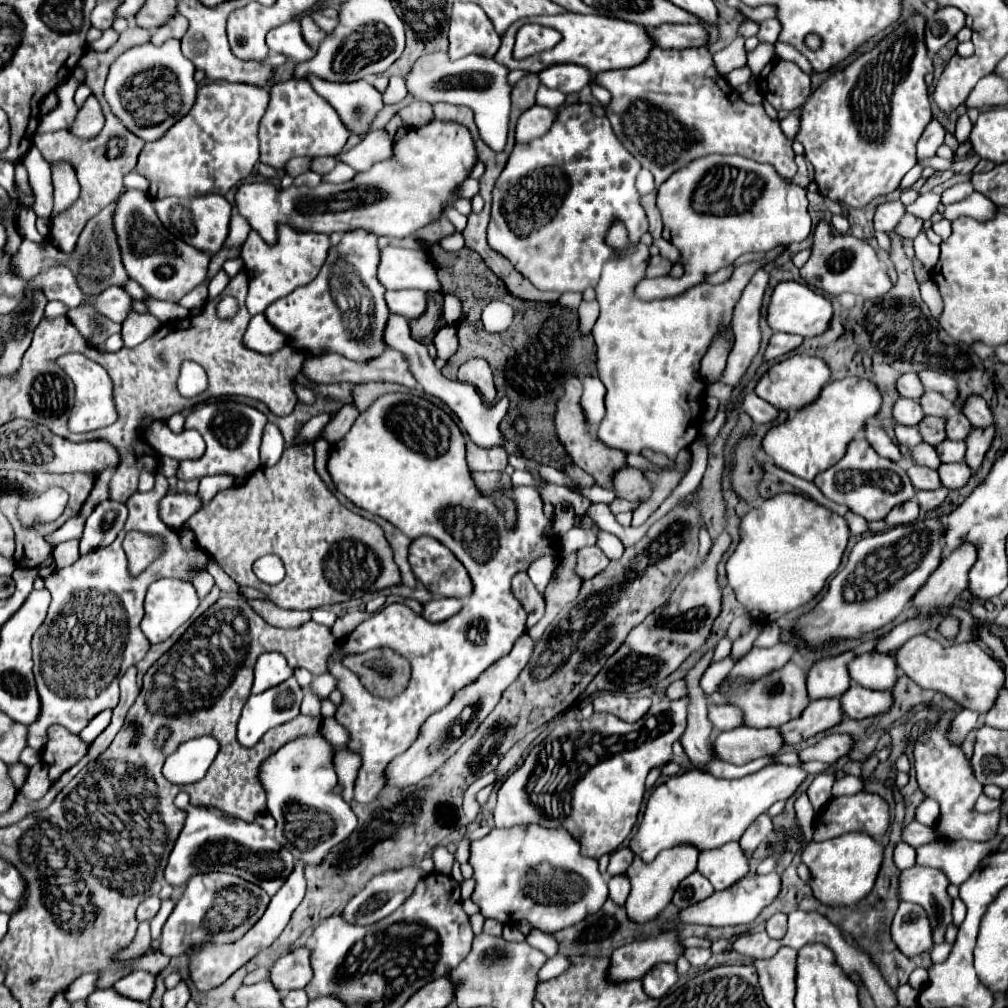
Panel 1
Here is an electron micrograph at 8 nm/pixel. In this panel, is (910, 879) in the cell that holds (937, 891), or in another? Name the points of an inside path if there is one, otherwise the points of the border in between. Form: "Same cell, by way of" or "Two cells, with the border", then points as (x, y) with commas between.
Same cell, by way of (924, 882)

